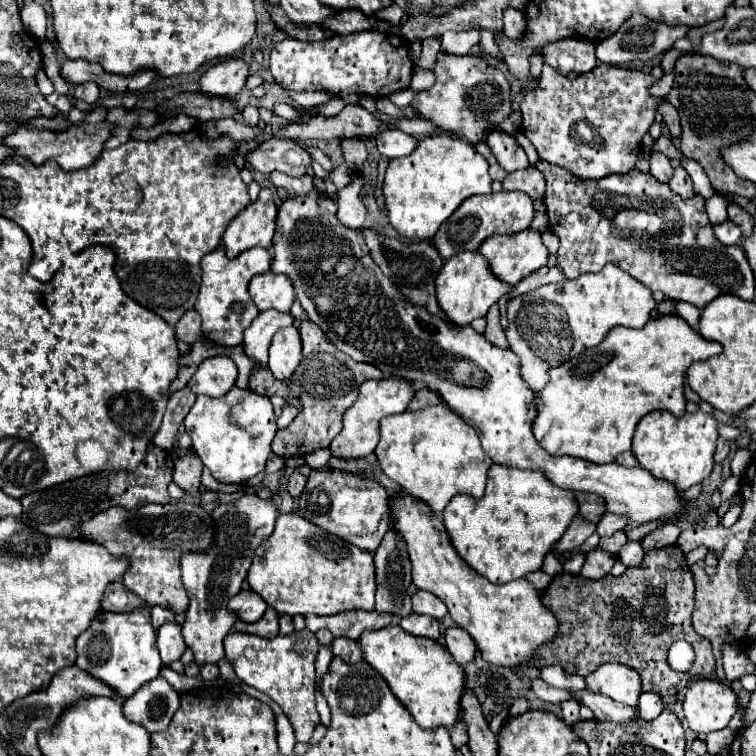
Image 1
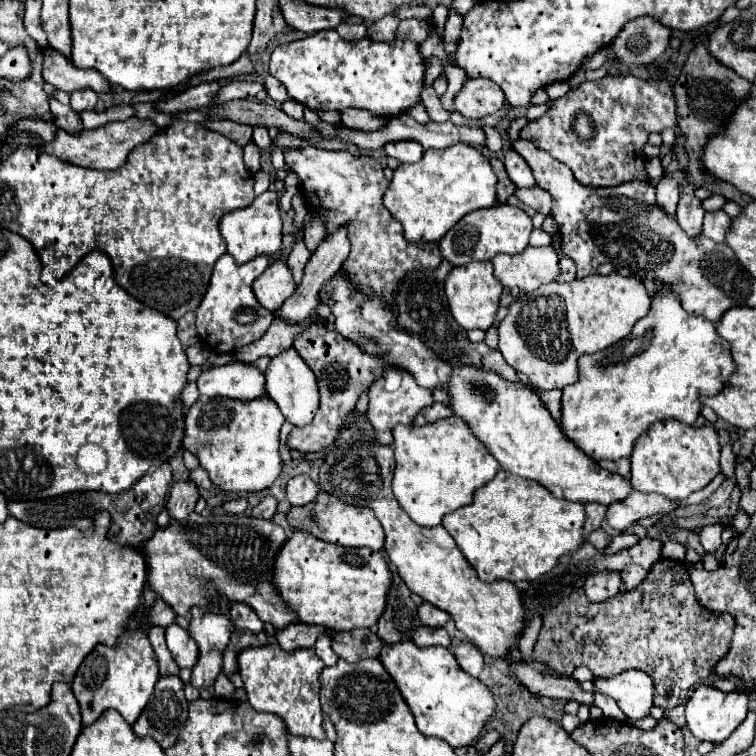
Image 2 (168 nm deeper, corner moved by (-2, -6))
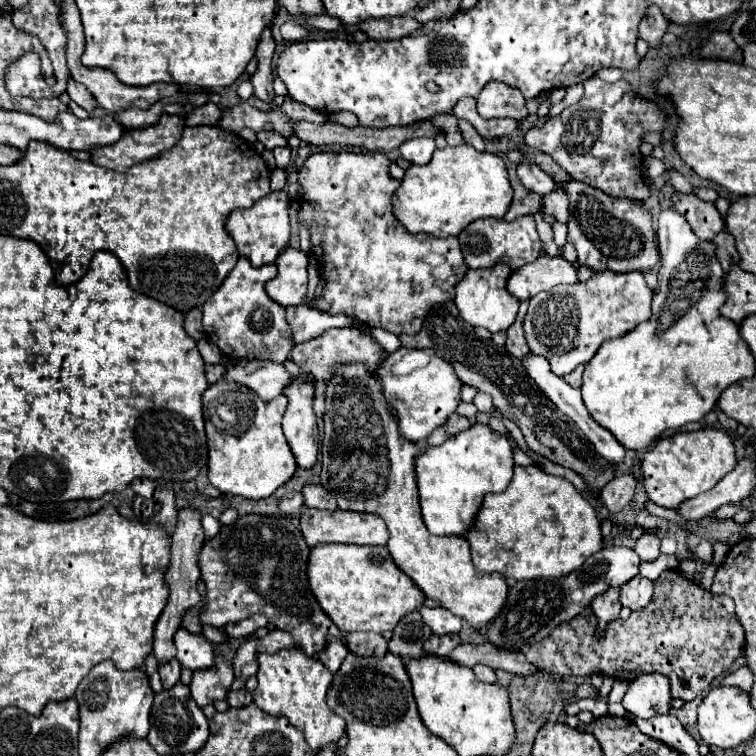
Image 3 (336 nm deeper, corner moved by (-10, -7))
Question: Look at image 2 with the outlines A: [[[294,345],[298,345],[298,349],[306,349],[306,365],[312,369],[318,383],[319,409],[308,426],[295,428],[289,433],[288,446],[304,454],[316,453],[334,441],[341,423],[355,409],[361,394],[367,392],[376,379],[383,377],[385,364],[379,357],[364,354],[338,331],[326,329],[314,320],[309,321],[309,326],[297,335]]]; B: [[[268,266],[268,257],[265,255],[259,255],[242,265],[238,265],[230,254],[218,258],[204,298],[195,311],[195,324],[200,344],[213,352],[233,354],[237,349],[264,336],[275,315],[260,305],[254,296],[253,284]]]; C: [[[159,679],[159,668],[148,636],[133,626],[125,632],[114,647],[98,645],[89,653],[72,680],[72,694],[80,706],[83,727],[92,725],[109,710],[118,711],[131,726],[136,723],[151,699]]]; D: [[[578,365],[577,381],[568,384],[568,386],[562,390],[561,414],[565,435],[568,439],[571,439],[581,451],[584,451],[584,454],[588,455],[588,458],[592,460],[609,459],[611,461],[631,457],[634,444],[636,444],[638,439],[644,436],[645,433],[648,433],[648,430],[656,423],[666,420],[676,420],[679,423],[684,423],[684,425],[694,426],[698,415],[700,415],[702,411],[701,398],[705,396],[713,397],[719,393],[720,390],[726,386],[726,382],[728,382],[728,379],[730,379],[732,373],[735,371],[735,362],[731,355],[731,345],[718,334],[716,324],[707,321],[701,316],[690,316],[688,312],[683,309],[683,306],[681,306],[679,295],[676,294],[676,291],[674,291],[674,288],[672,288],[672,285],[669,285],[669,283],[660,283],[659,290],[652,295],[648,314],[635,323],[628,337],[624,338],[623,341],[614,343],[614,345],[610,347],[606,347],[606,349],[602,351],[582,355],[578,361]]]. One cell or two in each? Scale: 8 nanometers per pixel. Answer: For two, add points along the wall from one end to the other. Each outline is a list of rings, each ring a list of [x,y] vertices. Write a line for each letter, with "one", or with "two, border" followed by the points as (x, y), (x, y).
A: one
B: one
C: one
D: one

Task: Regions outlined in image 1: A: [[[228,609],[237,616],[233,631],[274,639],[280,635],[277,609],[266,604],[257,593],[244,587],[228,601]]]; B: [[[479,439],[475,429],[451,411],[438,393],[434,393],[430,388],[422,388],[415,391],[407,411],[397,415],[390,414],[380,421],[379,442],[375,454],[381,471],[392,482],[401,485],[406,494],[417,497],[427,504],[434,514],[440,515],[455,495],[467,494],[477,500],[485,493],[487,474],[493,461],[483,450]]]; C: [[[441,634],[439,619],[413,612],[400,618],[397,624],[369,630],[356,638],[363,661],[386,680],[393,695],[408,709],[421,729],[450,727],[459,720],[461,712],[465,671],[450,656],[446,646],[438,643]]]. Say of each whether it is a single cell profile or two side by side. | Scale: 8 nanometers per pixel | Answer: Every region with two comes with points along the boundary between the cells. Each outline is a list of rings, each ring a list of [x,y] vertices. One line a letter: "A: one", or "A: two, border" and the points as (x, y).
A: two, border (269, 606), (258, 620), (253, 622), (237, 620)
B: two, border (443, 402), (416, 410), (408, 410)
C: two, border (397, 623), (415, 636), (436, 640)

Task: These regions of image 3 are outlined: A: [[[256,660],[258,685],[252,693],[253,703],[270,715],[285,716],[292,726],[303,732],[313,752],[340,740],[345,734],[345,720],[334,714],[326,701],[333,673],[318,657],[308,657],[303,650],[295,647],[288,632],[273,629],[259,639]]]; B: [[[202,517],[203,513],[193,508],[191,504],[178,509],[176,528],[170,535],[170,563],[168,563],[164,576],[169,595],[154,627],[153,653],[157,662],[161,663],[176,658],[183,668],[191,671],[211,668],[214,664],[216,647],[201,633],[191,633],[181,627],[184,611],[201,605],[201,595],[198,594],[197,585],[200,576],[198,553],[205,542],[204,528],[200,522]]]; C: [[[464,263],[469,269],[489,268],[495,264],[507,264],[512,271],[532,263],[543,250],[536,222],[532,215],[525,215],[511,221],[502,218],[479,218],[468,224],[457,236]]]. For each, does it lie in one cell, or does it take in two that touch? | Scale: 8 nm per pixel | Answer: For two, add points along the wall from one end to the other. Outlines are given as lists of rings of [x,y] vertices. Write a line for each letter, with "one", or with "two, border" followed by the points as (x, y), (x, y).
A: two, border (294, 646), (282, 648), (273, 653), (257, 653)
B: two, border (181, 627), (173, 634), (173, 643), (176, 651), (175, 657)
C: one

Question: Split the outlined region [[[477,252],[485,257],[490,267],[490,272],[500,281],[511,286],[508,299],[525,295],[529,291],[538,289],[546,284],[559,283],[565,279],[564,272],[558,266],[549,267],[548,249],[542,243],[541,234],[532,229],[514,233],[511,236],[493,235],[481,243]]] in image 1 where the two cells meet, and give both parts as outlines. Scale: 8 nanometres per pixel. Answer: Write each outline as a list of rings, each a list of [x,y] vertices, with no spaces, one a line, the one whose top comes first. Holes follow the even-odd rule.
[[[532,229],[514,233],[511,236],[493,235],[481,243],[477,252],[485,257],[490,267],[490,272],[509,286],[516,285],[521,279],[547,266],[549,260],[548,249],[542,243],[541,234]]]
[[[558,266],[541,267],[538,271],[534,271],[534,273],[521,279],[516,285],[511,286],[507,293],[508,299],[525,295],[529,291],[538,289],[546,284],[559,283],[563,279],[565,279],[564,272]]]

